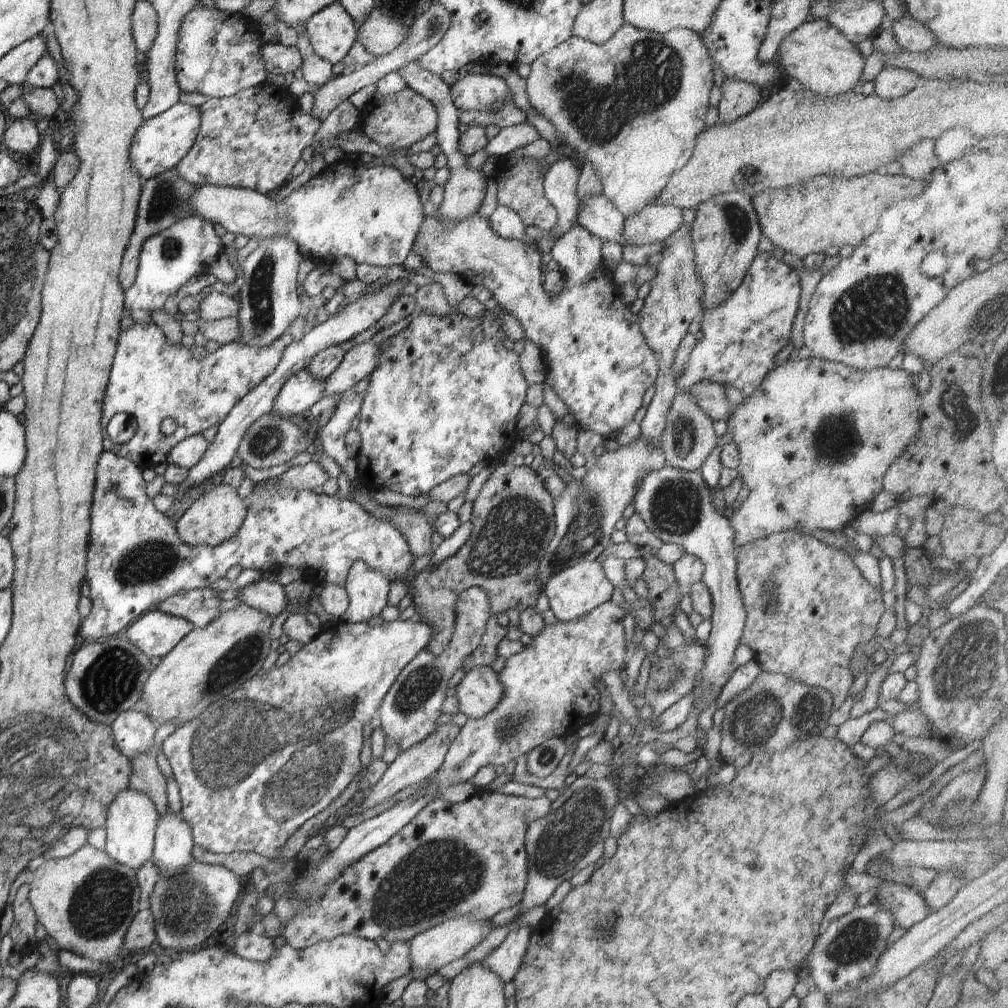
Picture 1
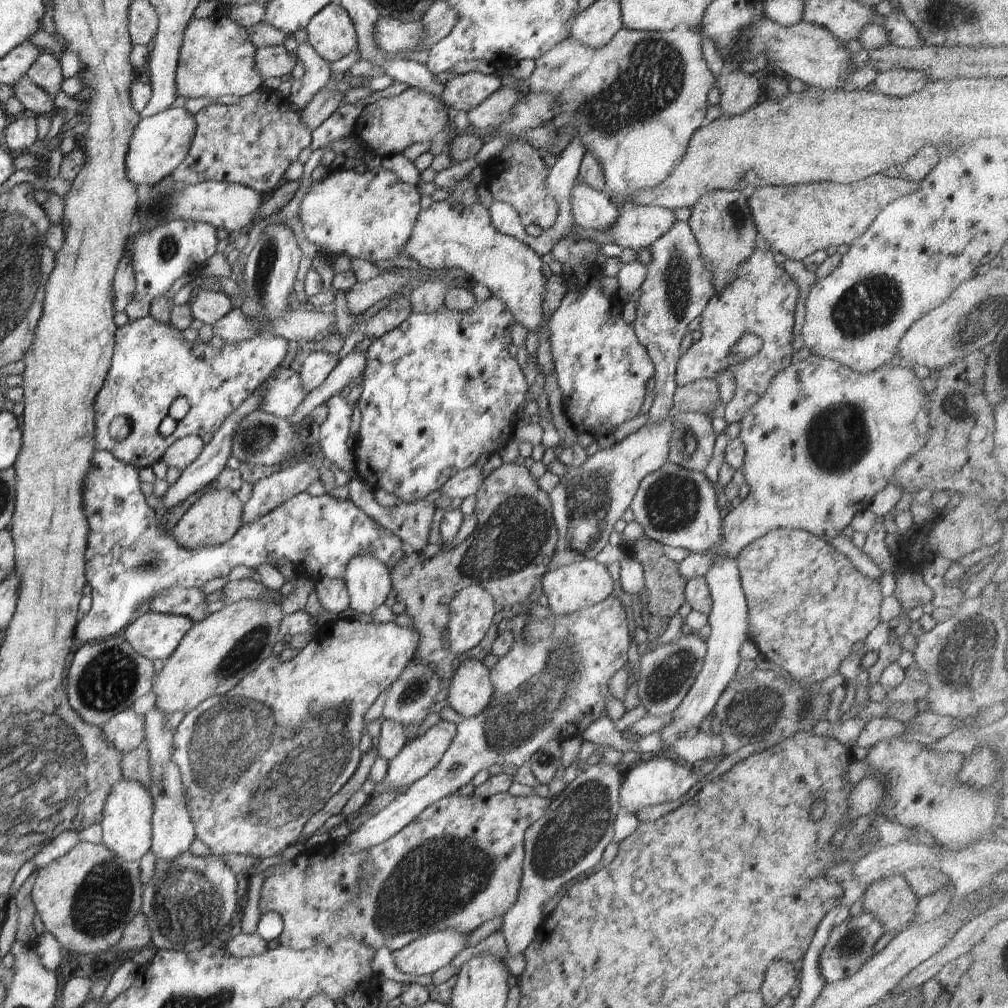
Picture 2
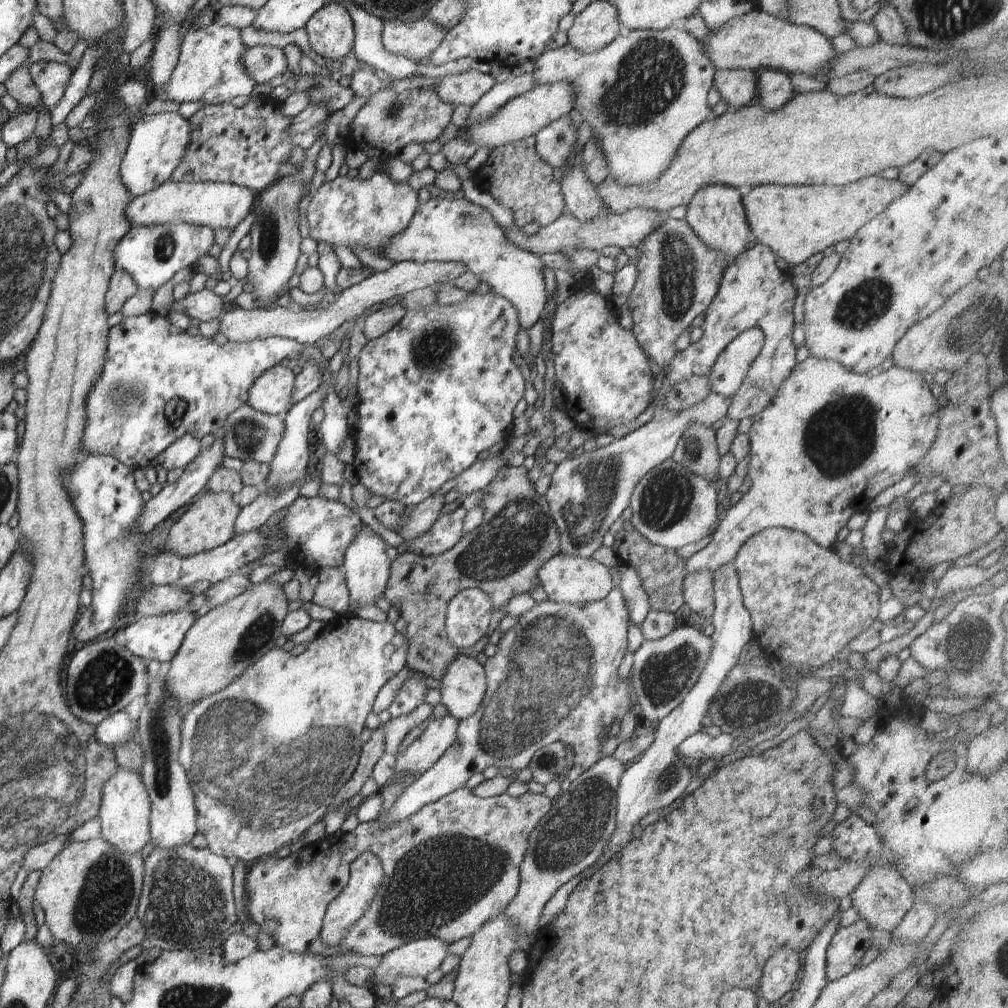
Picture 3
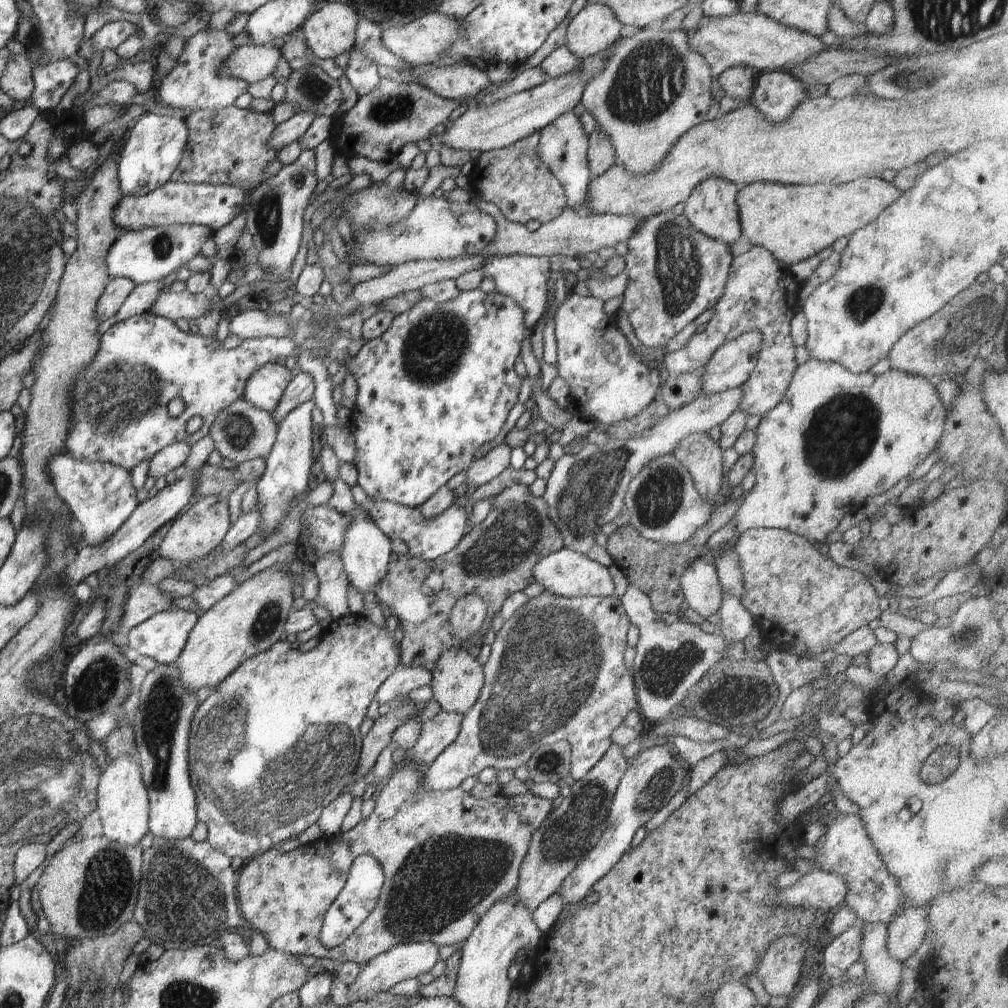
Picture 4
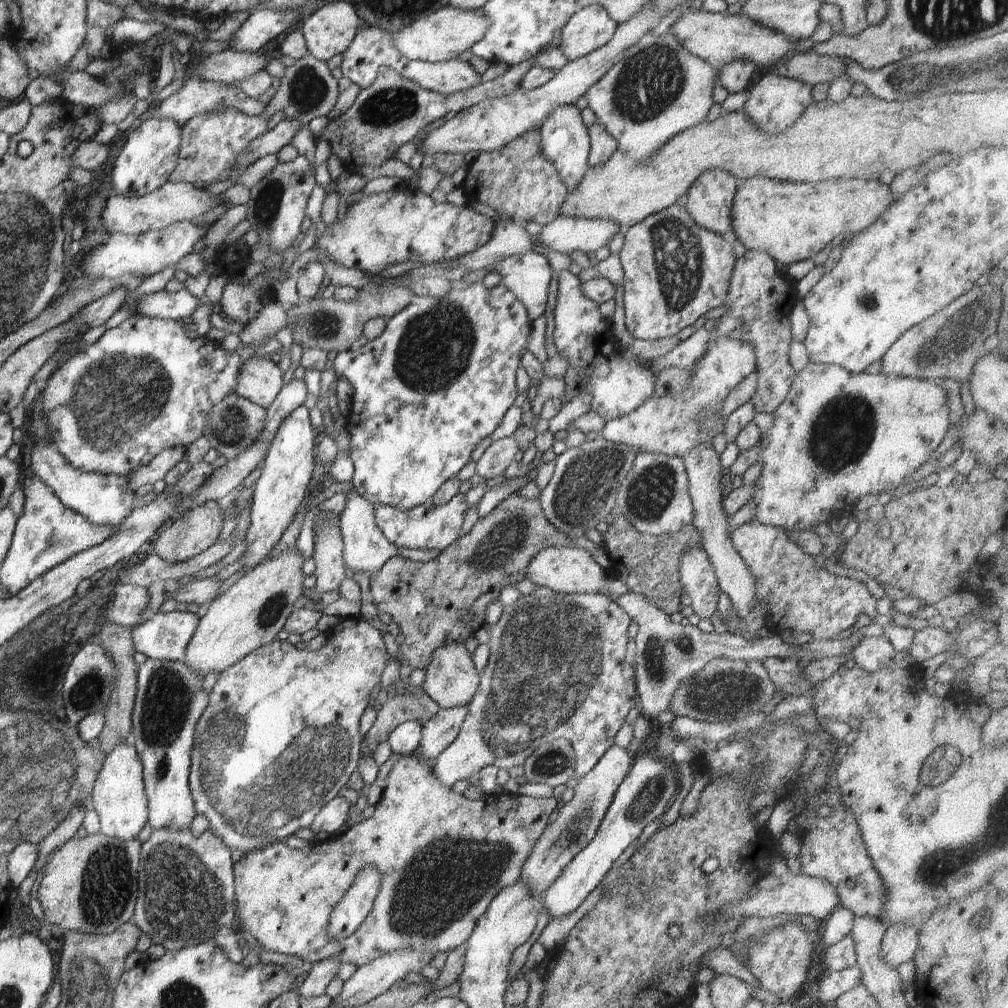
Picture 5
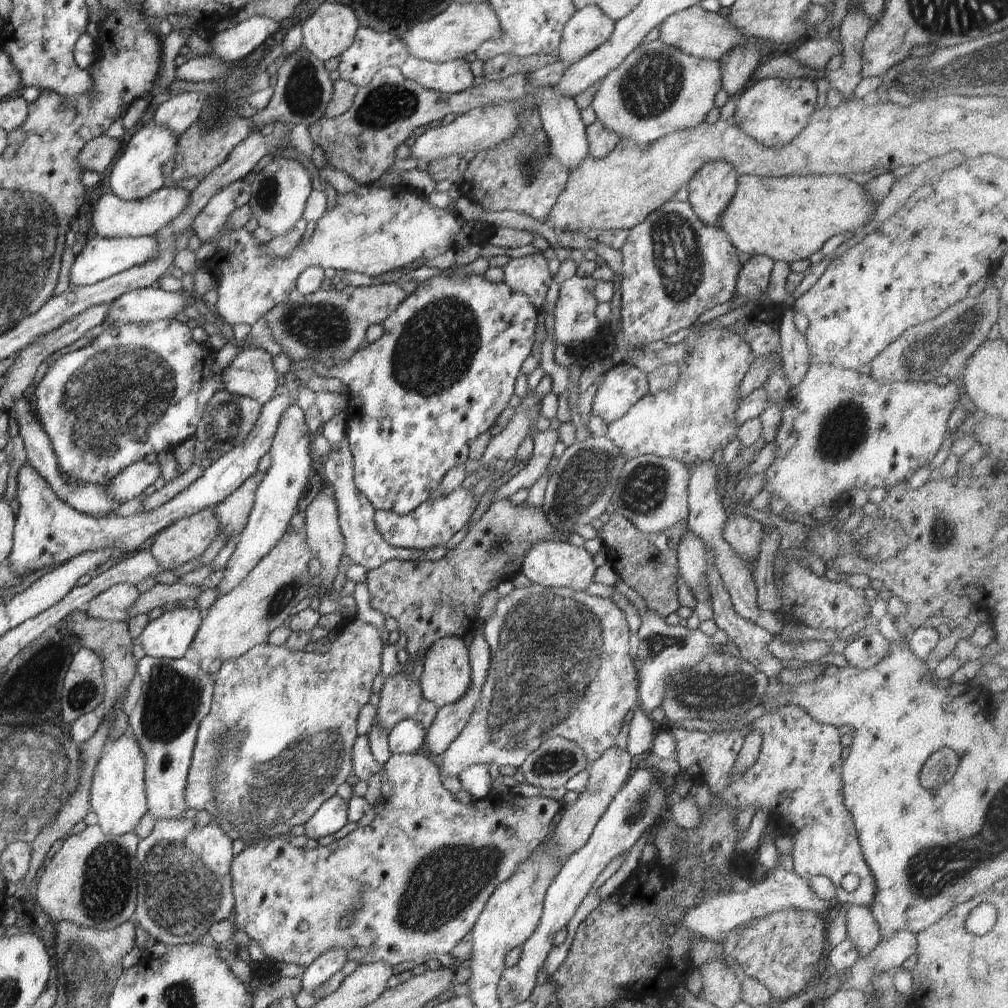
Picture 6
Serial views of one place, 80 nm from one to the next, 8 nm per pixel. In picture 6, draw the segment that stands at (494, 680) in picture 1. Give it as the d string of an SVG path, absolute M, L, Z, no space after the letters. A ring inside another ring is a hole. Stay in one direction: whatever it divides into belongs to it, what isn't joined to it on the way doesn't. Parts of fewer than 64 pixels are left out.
M445 636L433 642L425 652L424 671L419 678L422 696L437 708L455 703L469 689L471 668L469 650L463 637Z

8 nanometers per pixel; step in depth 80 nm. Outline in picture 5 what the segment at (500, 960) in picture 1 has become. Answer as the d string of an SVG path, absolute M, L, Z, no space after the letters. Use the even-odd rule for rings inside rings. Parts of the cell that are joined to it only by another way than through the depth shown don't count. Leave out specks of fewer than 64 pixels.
M612 745L594 768L578 780L578 784L573 788L575 793L572 799L560 803L523 866L521 877L527 880L529 891L535 897L542 898L562 869L592 842L619 784L626 778L632 763L633 757L626 749Z

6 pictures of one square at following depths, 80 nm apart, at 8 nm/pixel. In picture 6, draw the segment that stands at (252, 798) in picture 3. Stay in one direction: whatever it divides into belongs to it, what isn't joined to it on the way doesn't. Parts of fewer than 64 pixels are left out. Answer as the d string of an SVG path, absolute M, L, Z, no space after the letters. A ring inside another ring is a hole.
M350 618L338 629L338 639L329 644L328 650L289 651L284 645L277 647L267 642L250 648L238 658L225 660L217 673L215 693L211 711L202 719L197 732L197 741L193 748L191 765L185 786L185 801L191 813L206 810L212 814L212 822L224 831L233 841L239 838L245 844L272 837L282 837L296 824L305 824L311 816L330 798L336 794L336 788L344 783L350 774L354 774L352 766L352 745L358 736L356 721L358 712L369 702L372 693L372 682L380 673L381 654L384 643L380 631L374 625Z

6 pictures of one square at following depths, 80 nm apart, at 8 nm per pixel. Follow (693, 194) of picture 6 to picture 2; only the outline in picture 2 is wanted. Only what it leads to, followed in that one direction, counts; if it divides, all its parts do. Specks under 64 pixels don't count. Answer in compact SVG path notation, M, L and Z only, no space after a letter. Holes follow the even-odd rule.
M732 190L706 192L692 206L691 211L687 224L696 238L702 260L710 266L714 292L722 292L730 284L730 280L736 280L736 272L757 247L758 228L750 212L748 193Z

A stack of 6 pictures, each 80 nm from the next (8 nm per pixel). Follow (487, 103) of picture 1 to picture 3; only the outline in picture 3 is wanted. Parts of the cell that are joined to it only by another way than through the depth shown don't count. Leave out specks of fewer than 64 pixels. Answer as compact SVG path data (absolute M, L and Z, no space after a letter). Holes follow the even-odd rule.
M468 70L454 76L437 77L434 91L437 96L455 109L459 105L473 107L478 100L494 88L496 80L490 74L478 70Z

